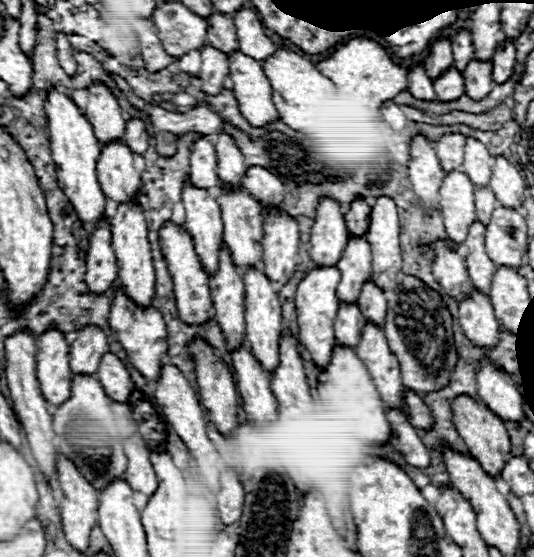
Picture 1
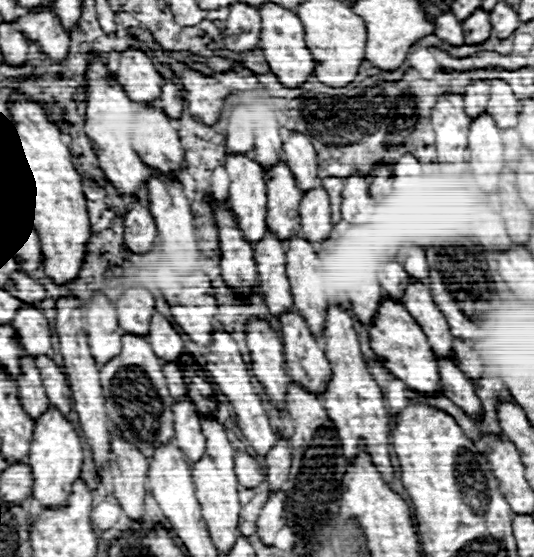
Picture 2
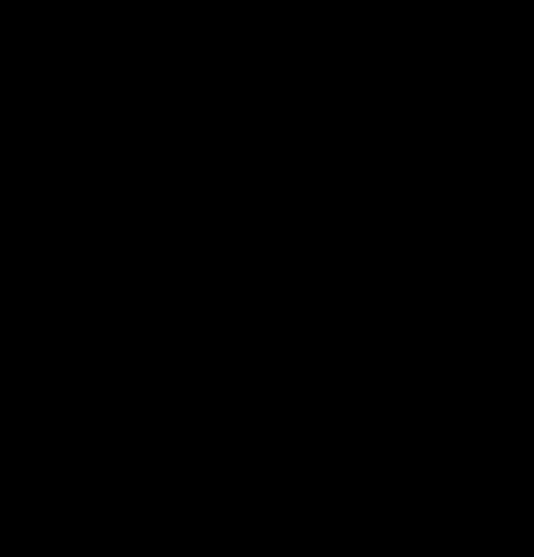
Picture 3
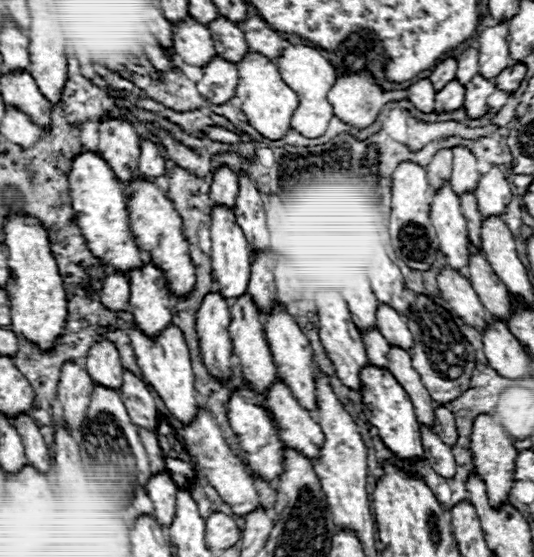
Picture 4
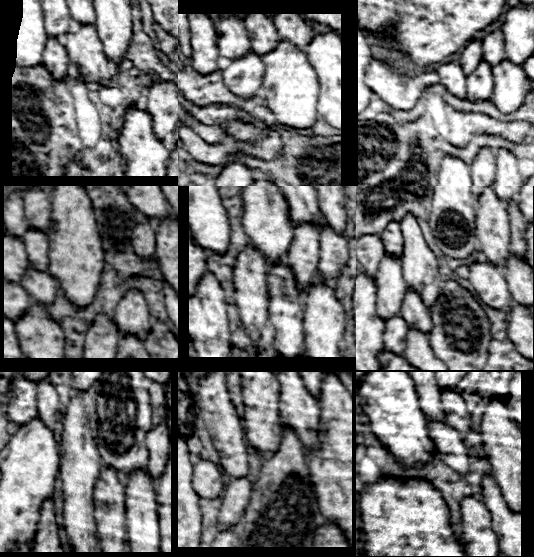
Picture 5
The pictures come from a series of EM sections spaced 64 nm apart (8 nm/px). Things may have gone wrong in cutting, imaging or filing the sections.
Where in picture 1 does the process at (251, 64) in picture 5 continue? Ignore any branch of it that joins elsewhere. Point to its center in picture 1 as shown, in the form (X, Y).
(215, 68)

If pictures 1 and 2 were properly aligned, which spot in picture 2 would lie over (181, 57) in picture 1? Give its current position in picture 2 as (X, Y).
(210, 6)

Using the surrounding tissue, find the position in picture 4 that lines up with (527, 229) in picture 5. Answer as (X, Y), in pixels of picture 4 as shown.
(486, 236)

